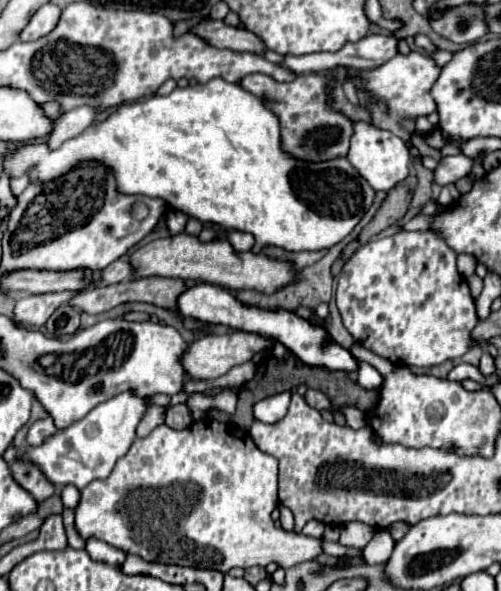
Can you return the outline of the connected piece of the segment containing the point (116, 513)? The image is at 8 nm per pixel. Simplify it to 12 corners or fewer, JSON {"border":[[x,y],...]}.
{"border":[[202,419],[136,439],[76,529],[146,561],[318,559],[278,461]]}

